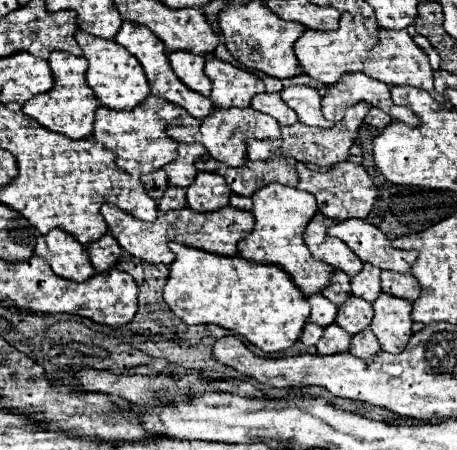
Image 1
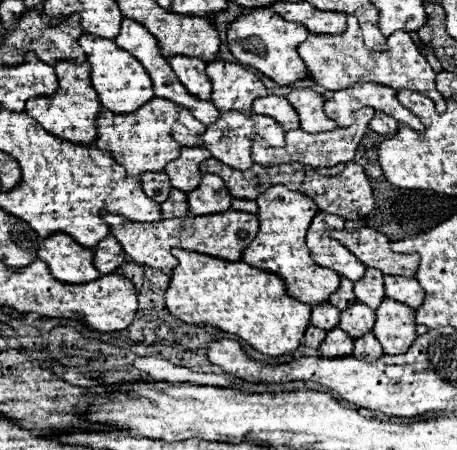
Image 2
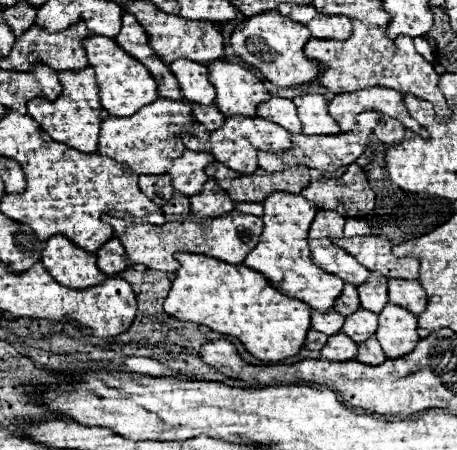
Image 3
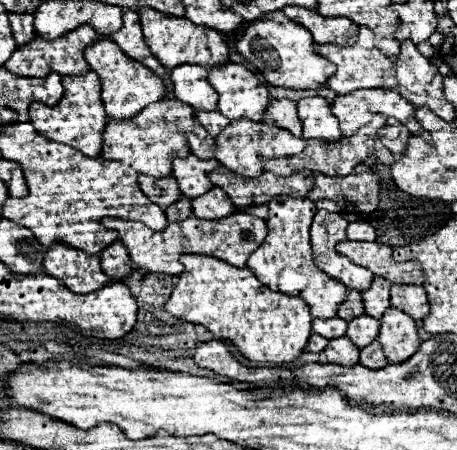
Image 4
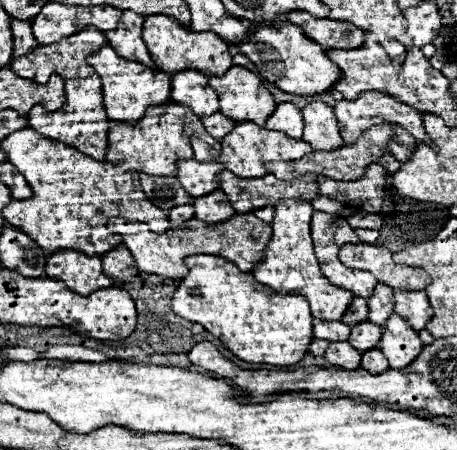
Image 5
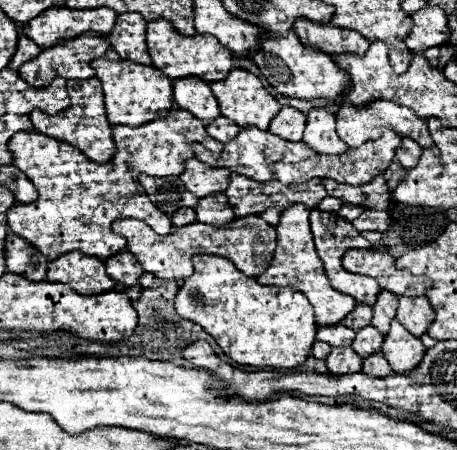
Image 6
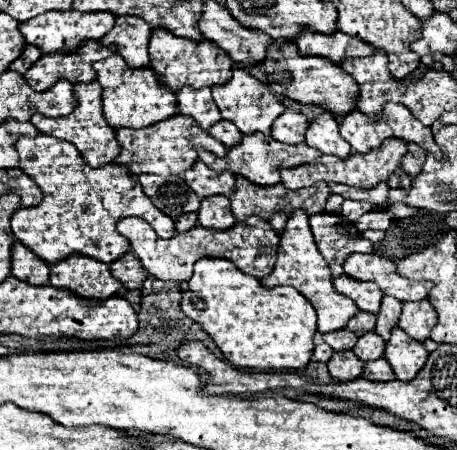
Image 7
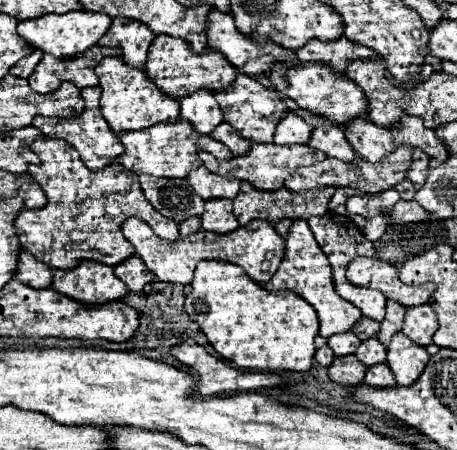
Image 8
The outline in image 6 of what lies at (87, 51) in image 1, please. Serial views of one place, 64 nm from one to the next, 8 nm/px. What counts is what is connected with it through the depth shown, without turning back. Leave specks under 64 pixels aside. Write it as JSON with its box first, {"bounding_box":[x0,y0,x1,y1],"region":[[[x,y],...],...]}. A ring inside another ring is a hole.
{"bounding_box":[92,50,174,126],"region":[[[108,50],[102,58],[92,60],[92,68],[96,70],[98,80],[104,90],[104,106],[110,124],[128,124],[140,126],[158,116],[158,112],[168,112],[174,106],[172,100],[172,80],[164,76],[158,68],[120,60],[112,50]]]}

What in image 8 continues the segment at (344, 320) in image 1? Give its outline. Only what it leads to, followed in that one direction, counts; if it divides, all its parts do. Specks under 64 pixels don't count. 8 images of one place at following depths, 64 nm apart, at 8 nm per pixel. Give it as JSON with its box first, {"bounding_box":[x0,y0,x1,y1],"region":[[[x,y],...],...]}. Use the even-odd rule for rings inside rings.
{"bounding_box":[354,336,386,366],"region":[[[376,336],[372,340],[362,340],[362,344],[356,348],[354,354],[364,366],[386,362],[386,348],[384,348],[384,344],[380,344],[380,340]]]}

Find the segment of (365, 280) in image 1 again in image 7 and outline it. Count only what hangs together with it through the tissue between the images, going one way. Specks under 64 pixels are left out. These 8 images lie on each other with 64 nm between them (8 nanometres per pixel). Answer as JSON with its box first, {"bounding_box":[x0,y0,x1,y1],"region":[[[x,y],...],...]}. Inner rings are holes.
{"bounding_box":[376,296,402,340],"region":[[[382,296],[382,304],[380,304],[380,312],[376,314],[378,320],[376,320],[376,332],[388,340],[390,338],[390,330],[392,326],[398,324],[398,316],[400,316],[400,308],[402,308],[402,302],[392,298],[392,296]]]}

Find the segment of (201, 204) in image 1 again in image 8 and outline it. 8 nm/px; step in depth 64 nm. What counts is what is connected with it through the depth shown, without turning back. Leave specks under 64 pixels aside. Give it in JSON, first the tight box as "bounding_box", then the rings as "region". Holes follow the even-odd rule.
{"bounding_box":[202,200,238,234],"region":[[[206,200],[202,218],[202,230],[210,230],[216,234],[228,234],[236,230],[238,220],[232,214],[232,200]]]}

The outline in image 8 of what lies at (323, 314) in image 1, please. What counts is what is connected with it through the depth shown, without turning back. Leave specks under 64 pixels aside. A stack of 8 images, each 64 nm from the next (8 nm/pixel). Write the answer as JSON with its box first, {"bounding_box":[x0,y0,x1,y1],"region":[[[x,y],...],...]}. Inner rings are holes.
{"bounding_box":[328,332,360,356],"region":[[[344,332],[344,334],[336,334],[328,338],[328,346],[334,350],[336,356],[354,354],[358,344],[360,344],[360,338],[354,332]]]}

